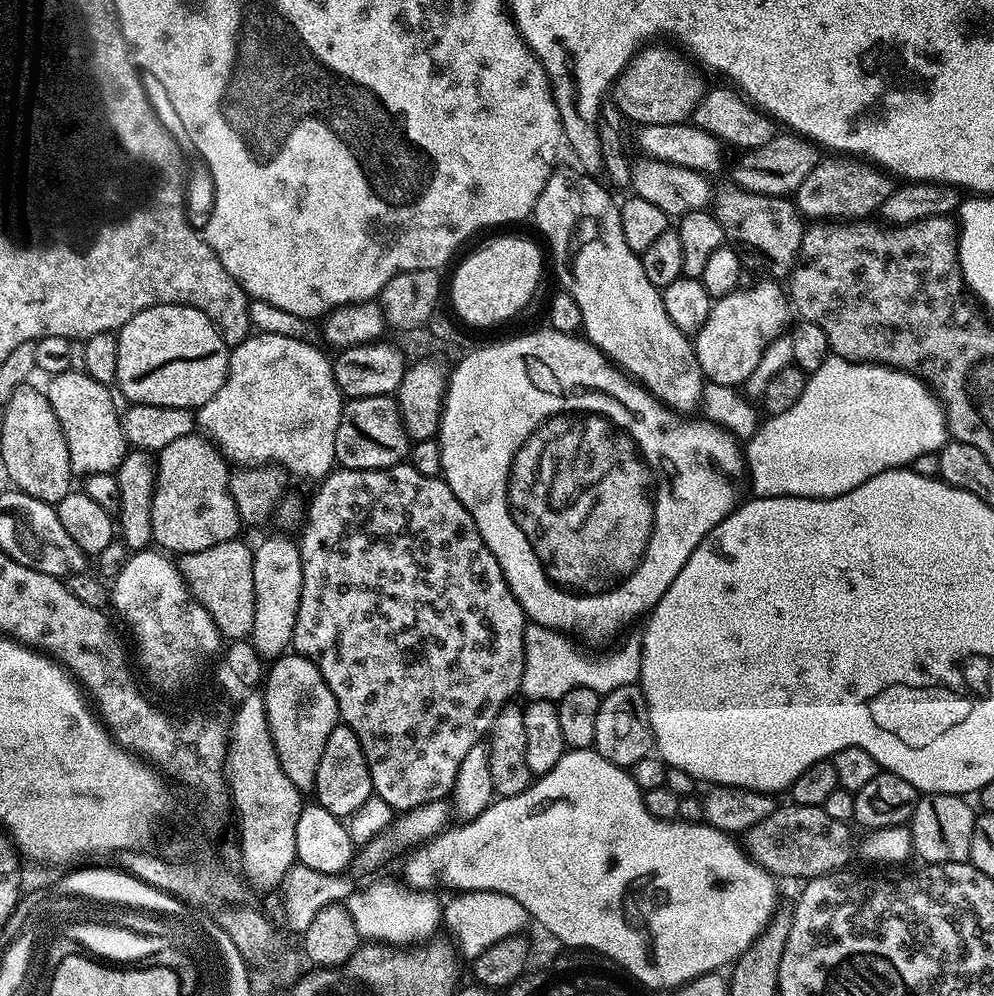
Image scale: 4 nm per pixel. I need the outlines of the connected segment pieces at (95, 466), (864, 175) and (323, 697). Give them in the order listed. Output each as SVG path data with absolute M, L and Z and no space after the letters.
M83 370L63 372L47 383L46 395L65 434L73 473L81 477L98 472L115 473L124 455L130 451L130 445L124 436L121 413L118 408L116 412L116 404L112 401L113 389L90 378Z
M824 158L806 174L802 186L794 193L794 203L801 217L812 222L860 222L871 212L879 213L893 187L893 181L869 163L854 158Z
M284 654L271 666L273 668L271 671L270 669L267 671L265 684L267 678L268 682L266 686L263 685L262 690L274 744L278 750L282 768L286 770L286 776L294 782L294 786L300 788L301 793L308 794L316 787L318 762L322 762L322 750L326 750L326 738L330 738L330 730L334 730L340 720L338 702L326 682L326 678L322 676L320 668L313 660L308 660L299 654Z

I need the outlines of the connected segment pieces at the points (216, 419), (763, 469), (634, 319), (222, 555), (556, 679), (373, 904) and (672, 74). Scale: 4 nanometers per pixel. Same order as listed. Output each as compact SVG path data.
M262 332L250 334L231 349L228 380L222 390L198 410L199 431L220 449L225 460L236 466L275 464L293 477L301 476L313 482L323 480L333 471L336 464L334 442L345 401L332 373L332 360L306 341L299 336Z
M835 354L829 355L828 359L822 362L822 366L811 369L806 382L806 390L802 390L802 398L798 398L798 402L794 402L794 406L790 406L790 410L769 415L767 418L769 420L765 419L759 425L757 432L746 441L746 480L752 483L751 495L753 497L808 496L811 500L825 500L841 496L862 486L862 482L870 480L872 476L888 472L892 468L911 466L914 458L919 458L922 454L939 452L950 439L948 425L942 415L942 401L920 377L913 376L910 372L903 372L901 368L889 368L887 364L857 362Z
M553 171L552 177L546 182L546 186L542 190L542 194L536 203L534 213L534 221L540 227L542 235L548 239L548 244L552 247L552 260L556 263L556 276L564 283L563 291L568 293L577 302L582 312L582 332L583 335L596 347L603 356L607 356L625 376L636 381L641 388L645 388L653 398L664 404L665 407L671 409L677 414L692 414L695 408L701 407L701 400L706 385L706 377L704 371L700 368L700 363L696 357L696 349L693 341L684 335L682 330L678 330L678 326L674 326L674 322L670 322L670 314L664 305L664 297L661 289L654 286L654 282L650 282L650 278L646 278L646 270L642 270L642 262L639 255L630 250L630 246L626 246L626 234L622 234L622 218L620 217L620 204L612 201L613 193L609 191L603 183L599 184L592 176L583 176L580 172L560 172Z
M237 538L218 542L210 550L186 552L179 557L178 567L188 581L192 595L200 601L214 619L225 641L247 640L254 630L255 586L253 549Z
M529 623L524 631L524 673L520 683L520 692L528 700L550 700L558 702L566 693L575 688L589 688L601 694L607 694L618 690L618 686L635 684L640 677L641 652L640 640L628 640L621 648L613 652L588 652L584 653L574 641L571 635L555 628L547 628L544 624Z
M401 883L397 884L372 884L369 888L353 891L346 901L346 907L350 918L354 918L354 926L358 934L365 941L379 942L384 946L420 946L431 941L432 936L442 924L442 904L435 900L432 892L413 890Z
M656 46L647 47L645 50L638 52L635 56L632 57L631 64L629 64L628 67L620 73L618 79L616 79L615 85L610 92L611 99L614 101L617 110L620 111L623 119L628 122L633 120L633 125L639 126L641 124L683 124L689 119L689 117L691 117L692 111L698 106L698 102L703 98L706 91L706 83L704 84L703 78L695 72L695 70L697 71L695 67L692 67L693 69L688 68L687 64L680 57L675 56L674 53L670 52L666 48L652 47Z

